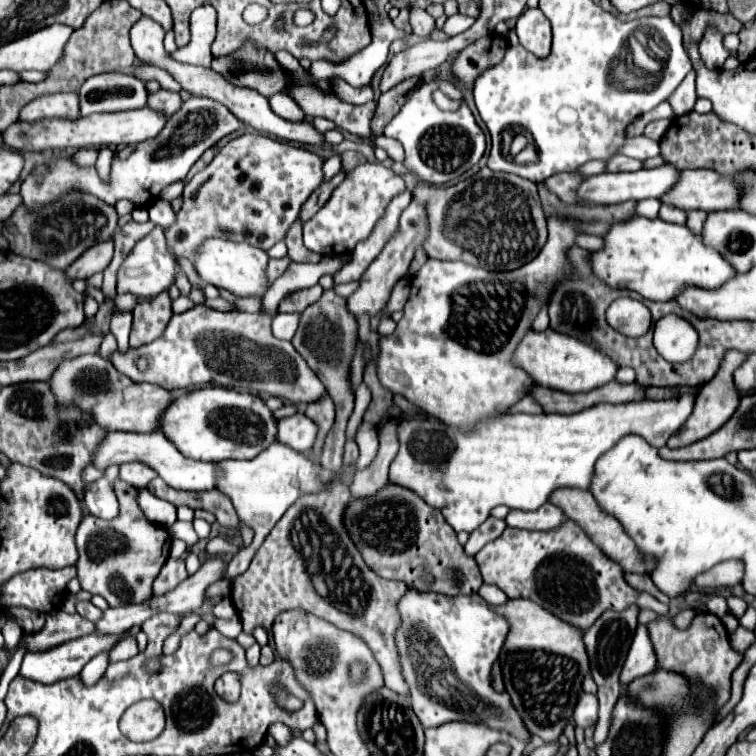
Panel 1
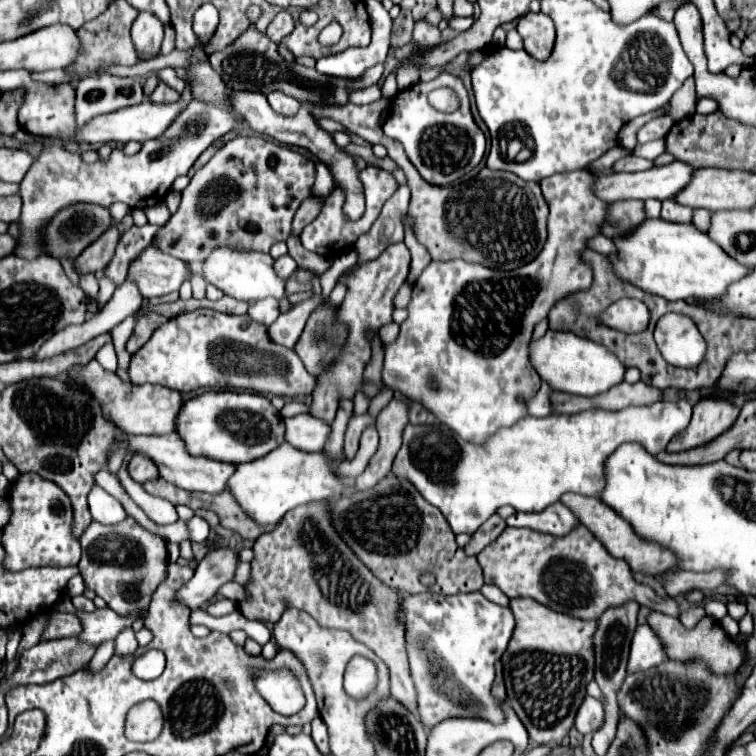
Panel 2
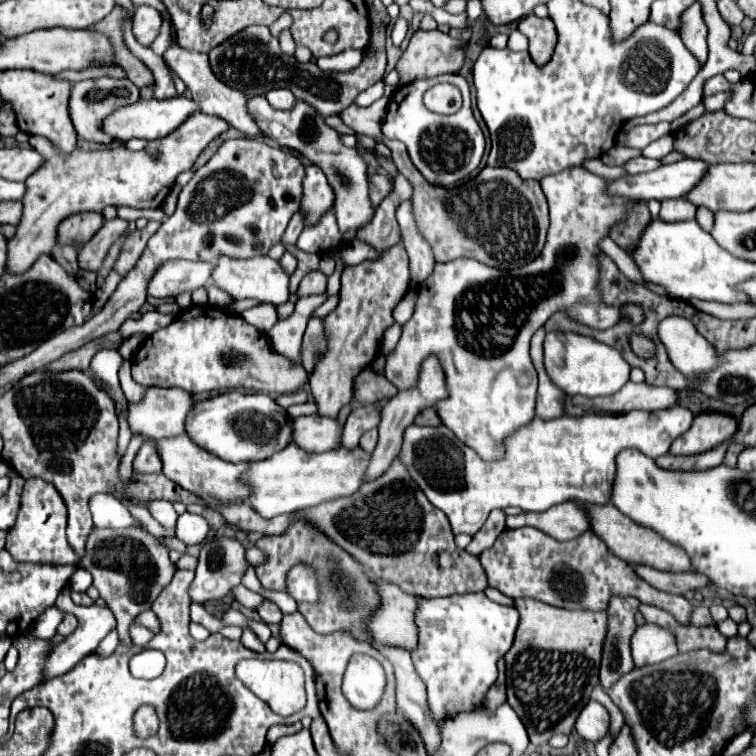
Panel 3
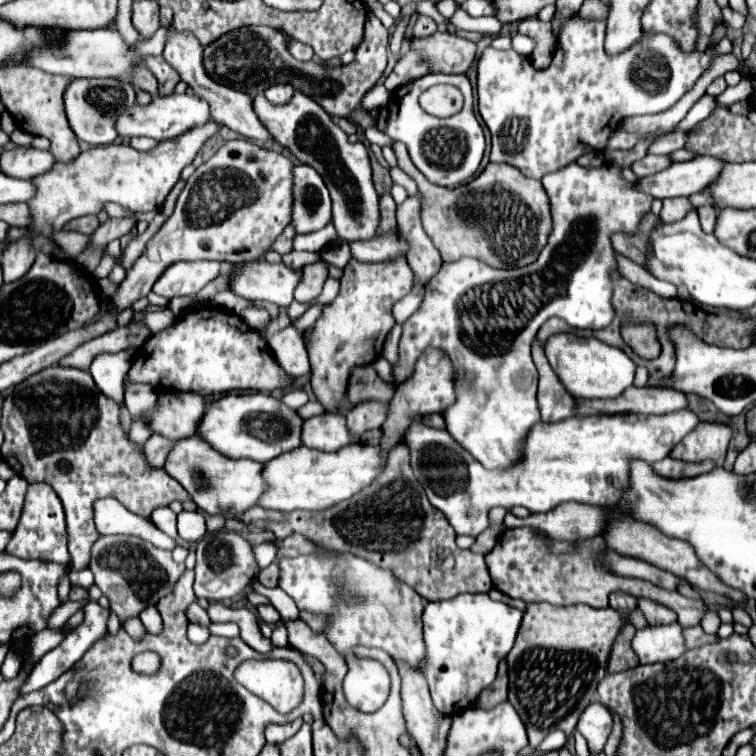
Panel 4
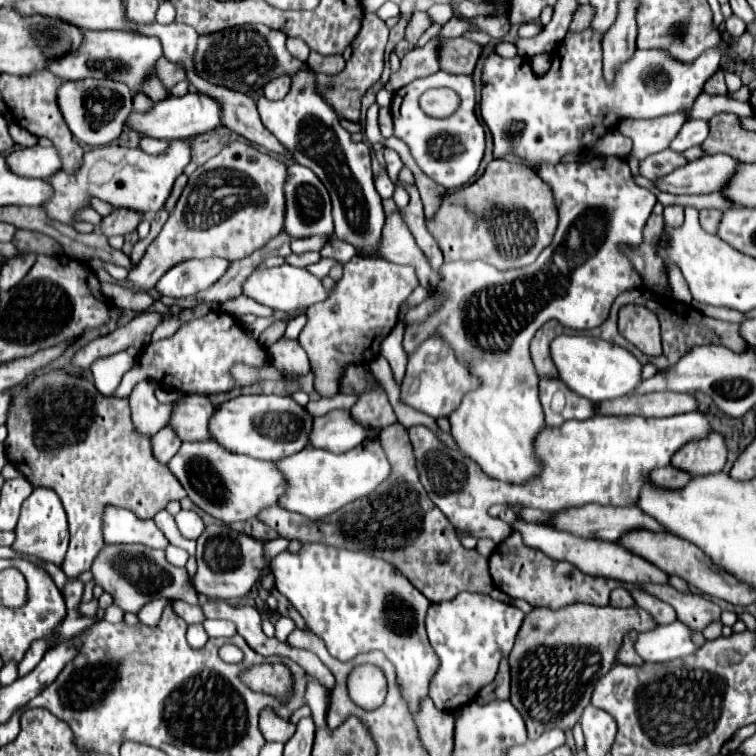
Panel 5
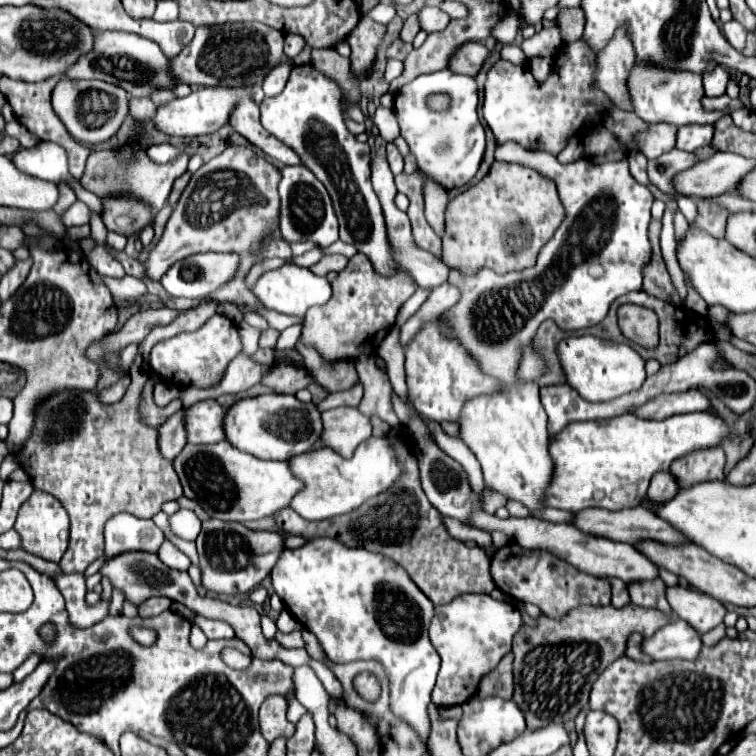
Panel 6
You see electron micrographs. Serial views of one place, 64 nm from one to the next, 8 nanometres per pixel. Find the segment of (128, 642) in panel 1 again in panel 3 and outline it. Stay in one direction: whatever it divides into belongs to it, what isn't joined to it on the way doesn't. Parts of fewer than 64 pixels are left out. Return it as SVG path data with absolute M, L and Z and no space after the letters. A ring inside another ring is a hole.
M94 528L88 542L86 542L86 556L84 564L92 578L94 586L100 592L100 598L106 600L106 606L114 612L118 622L118 634L120 640L130 640L128 626L130 622L144 610L152 606L156 596L170 584L174 573L178 568L170 560L168 550L162 544L156 544L156 538L152 534L140 530L140 528L128 528L124 532L116 530L100 530Z

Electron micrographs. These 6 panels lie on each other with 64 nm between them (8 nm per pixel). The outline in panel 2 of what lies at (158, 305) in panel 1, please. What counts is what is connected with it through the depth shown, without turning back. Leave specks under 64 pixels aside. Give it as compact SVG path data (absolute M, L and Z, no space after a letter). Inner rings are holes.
M150 312L150 314L138 318L136 330L134 330L134 334L130 336L130 340L128 340L128 344L126 344L126 352L132 354L132 352L136 352L140 346L144 346L144 344L150 340L152 332L154 332L160 324L164 324L164 320L166 320L164 316L158 316L158 314L154 314L154 312Z

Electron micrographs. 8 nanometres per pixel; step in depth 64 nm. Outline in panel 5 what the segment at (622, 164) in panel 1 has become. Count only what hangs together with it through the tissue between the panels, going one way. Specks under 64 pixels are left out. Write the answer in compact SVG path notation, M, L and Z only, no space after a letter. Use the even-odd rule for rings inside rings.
M664 150L664 152L658 152L654 156L644 158L640 162L640 174L646 176L648 180L660 180L684 164L688 164L688 160L680 152Z

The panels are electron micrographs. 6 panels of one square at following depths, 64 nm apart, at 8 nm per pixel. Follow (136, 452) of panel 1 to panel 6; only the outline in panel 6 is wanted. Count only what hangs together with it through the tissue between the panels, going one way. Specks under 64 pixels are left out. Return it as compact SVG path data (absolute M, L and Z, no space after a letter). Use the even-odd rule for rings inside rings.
M228 442L212 446L186 444L174 462L184 496L198 502L210 518L224 522L250 522L274 516L278 510L288 508L292 498L304 488L304 482L294 476L288 462L260 460Z

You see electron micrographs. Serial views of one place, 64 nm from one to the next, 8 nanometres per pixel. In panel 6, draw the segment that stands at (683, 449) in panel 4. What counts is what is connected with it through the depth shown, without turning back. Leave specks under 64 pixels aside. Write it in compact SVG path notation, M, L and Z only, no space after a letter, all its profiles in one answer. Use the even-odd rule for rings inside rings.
M716 448L712 452L694 452L692 456L684 456L684 460L672 464L670 472L680 484L680 490L702 482L724 480L724 450Z

